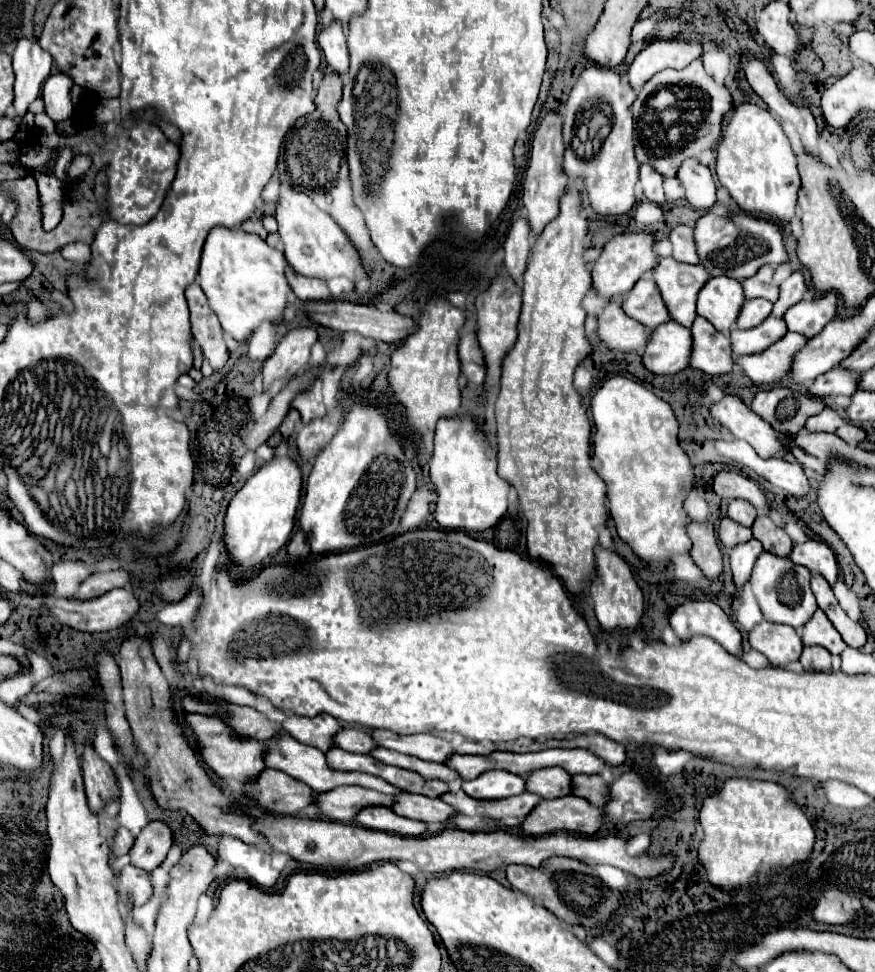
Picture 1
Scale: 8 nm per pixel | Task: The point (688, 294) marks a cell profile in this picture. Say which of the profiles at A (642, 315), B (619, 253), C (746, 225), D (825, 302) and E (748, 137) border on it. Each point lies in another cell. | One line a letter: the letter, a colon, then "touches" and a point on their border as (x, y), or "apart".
A: touches (660, 295)
B: touches (655, 266)
C: touches (706, 269)
D: apart
E: apart

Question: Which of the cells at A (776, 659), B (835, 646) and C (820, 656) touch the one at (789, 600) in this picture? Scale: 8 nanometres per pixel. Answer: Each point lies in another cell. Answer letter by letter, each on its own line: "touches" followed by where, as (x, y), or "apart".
A: touches (780, 623)
B: touches (809, 618)
C: apart

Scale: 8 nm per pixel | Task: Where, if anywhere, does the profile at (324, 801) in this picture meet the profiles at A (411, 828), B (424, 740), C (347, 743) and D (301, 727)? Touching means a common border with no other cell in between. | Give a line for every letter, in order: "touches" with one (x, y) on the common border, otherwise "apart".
A: touches (368, 807)
B: apart
C: apart
D: apart

